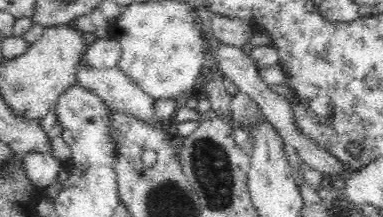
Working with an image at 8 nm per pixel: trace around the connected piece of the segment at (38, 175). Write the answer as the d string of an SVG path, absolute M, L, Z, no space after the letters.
M27 153L24 159L27 174L42 190L58 181L63 168L68 168L52 154Z

